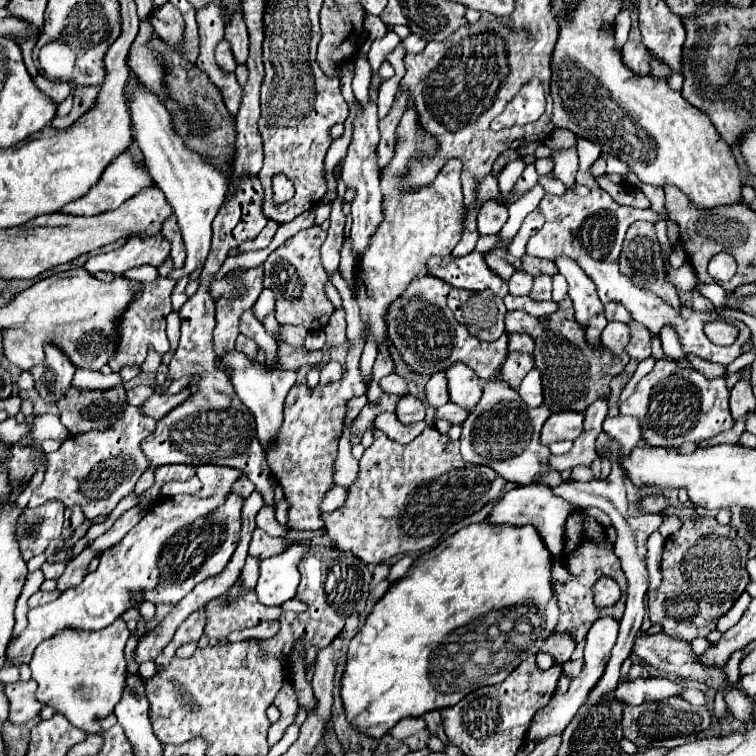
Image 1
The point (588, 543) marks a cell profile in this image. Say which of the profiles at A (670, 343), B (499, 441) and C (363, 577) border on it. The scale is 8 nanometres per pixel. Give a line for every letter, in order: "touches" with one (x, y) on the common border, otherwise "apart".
A: apart
B: apart
C: apart

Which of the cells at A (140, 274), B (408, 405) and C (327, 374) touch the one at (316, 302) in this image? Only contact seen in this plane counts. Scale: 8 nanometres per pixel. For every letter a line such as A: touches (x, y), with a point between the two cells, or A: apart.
A: apart
B: apart
C: apart

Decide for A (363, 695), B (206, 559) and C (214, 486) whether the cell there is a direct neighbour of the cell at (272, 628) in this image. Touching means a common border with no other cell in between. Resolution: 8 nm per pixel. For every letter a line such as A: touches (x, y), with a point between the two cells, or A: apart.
A: apart
B: apart
C: apart

